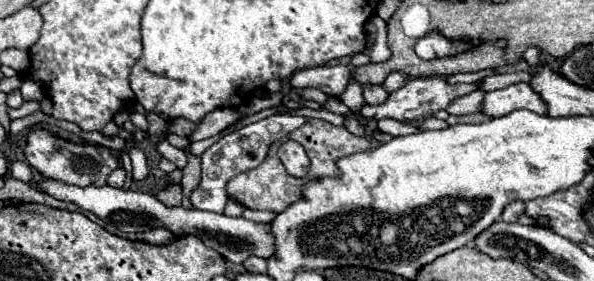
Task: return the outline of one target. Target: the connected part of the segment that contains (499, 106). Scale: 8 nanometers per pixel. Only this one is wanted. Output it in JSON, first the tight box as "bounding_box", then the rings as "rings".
{"bounding_box":[482,84,546,118],"rings":[[[512,84],[508,88],[502,90],[494,90],[494,92],[486,92],[484,100],[482,100],[482,112],[490,118],[500,118],[506,116],[514,110],[532,110],[536,114],[546,114],[546,106],[540,100],[540,96],[526,84]]]}

